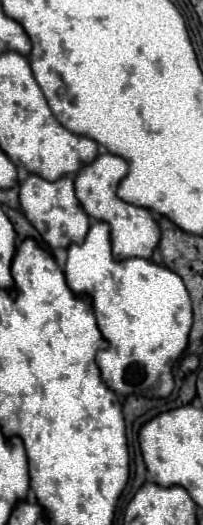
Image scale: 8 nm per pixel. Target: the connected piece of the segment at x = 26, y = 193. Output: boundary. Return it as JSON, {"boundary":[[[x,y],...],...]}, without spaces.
{"boundary":[[[31,174],[25,182],[21,182],[21,192],[19,192],[21,208],[27,220],[37,228],[41,238],[51,246],[51,248],[69,248],[73,242],[81,244],[85,240],[85,234],[89,230],[89,216],[85,214],[83,206],[79,204],[75,196],[75,186],[73,178],[63,176],[57,182],[47,182],[35,174]]]}

